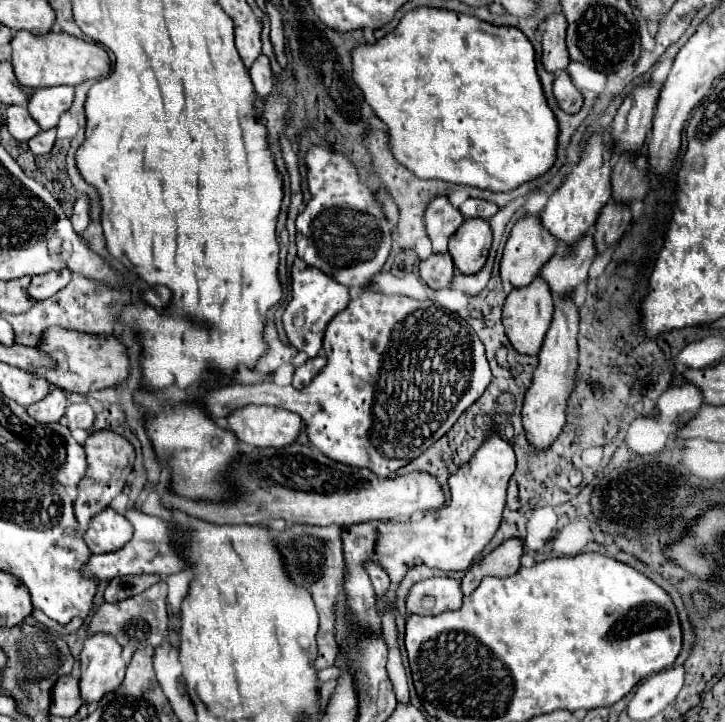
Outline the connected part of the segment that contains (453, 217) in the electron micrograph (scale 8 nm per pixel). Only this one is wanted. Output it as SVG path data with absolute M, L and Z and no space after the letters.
M435 196L429 202L425 212L425 226L433 242L433 252L447 252L447 240L463 220L465 218L461 216L459 208L455 208L447 196Z

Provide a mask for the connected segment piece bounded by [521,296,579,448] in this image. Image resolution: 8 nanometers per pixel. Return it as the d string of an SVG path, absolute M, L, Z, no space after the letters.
M565 296L565 300L555 300L553 320L543 340L539 352L539 366L533 372L533 384L525 394L525 404L521 412L527 438L535 448L547 448L557 438L557 434L565 424L565 402L575 386L577 324L579 324L579 310L573 302L573 296Z

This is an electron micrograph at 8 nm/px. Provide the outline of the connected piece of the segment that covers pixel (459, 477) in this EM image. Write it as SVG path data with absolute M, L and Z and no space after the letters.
M489 436L475 456L449 476L449 504L439 510L425 512L419 520L377 526L375 554L377 562L391 578L391 594L403 576L417 564L445 572L459 572L471 566L473 558L487 546L501 522L507 482L513 470L515 454L511 444L503 442L499 436Z

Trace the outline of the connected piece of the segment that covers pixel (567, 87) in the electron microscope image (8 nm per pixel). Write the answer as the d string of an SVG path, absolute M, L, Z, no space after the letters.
M561 72L555 82L553 82L553 94L555 94L555 100L559 104L559 108L567 114L575 114L579 112L581 104L583 104L583 96L581 92L571 84L571 78L567 72Z

